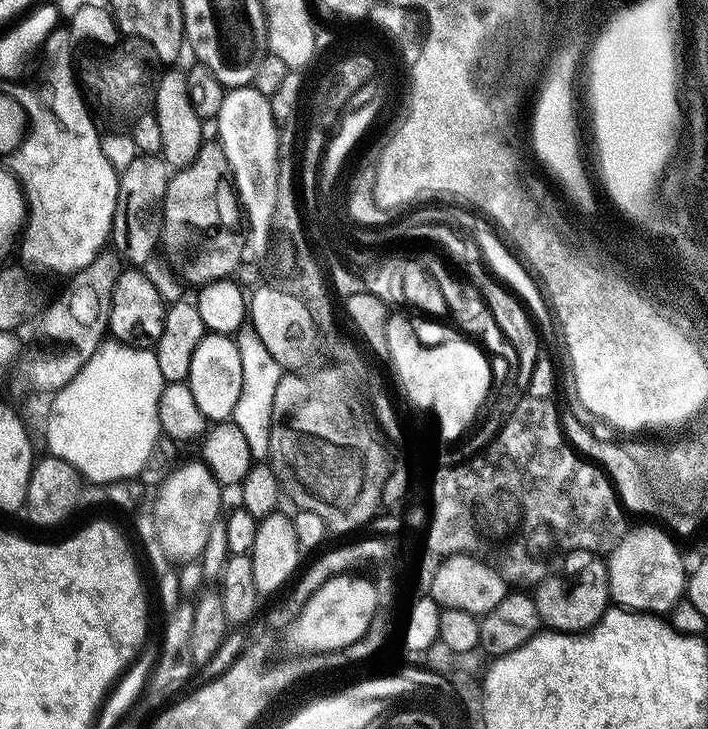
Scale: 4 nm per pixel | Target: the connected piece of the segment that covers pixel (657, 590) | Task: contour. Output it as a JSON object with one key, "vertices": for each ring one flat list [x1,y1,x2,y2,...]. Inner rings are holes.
{"vertices":[[652,524,629,527,615,548,607,553,608,595,619,607,633,612,668,614,685,595,686,564,684,568,684,556,675,544,677,541,663,527]]}

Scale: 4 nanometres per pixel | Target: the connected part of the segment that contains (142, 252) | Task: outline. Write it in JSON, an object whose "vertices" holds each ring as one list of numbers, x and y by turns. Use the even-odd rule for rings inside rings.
{"vertices":[[138,154,134,162,130,162,130,166,126,166,126,170,122,170,118,175,120,181,110,244,127,263,128,260,132,263,129,265,142,266,158,252,160,229,164,226,164,199,170,169,159,155]]}

